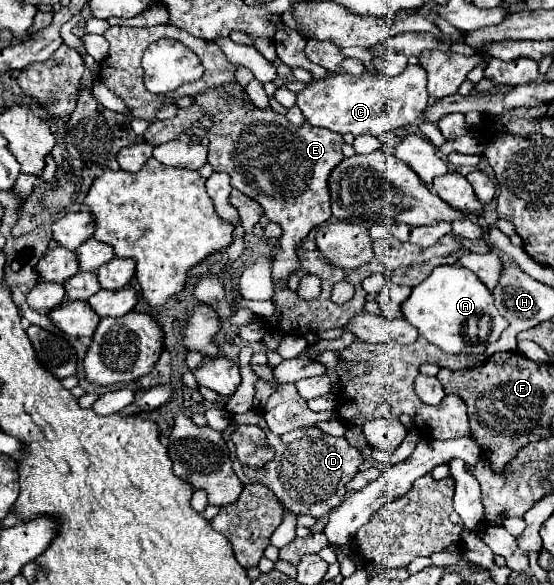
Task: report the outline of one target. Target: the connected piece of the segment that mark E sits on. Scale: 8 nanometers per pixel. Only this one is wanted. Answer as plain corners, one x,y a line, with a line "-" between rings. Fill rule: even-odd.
241,85
231,87
231,99
219,101
219,95
197,95
195,105
181,109
173,119
151,123
145,131
145,141
151,145
161,145
177,139
181,133
190,134
190,128
207,115
211,120
209,137
209,163
215,171
225,171
231,175
231,187
239,189
247,197
255,199
269,221
283,229
279,237
279,251
273,255
273,283
287,285
291,275
301,269
297,249
307,233
325,223
331,217
331,201
327,191
327,175
343,159
341,147
343,139
325,127
313,127
309,123
293,125
285,115
277,115
271,109
245,107
241,103
-
251,179
271,179
273,193
265,195
259,191

